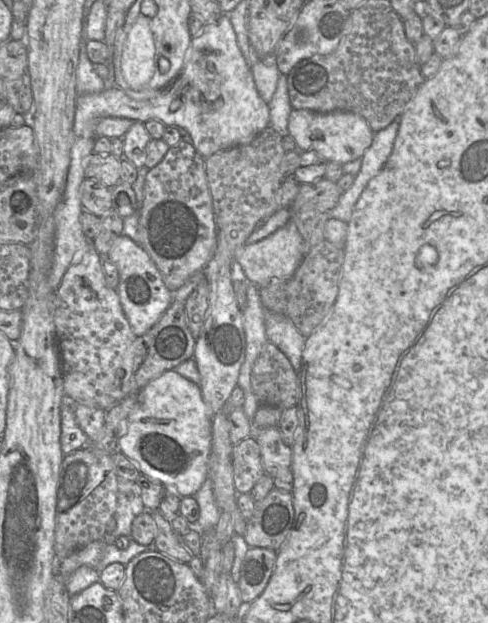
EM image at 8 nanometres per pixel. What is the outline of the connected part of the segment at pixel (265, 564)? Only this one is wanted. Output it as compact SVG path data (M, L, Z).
M249 547L237 583L244 604L250 604L263 593L274 571L276 559L277 551Z

